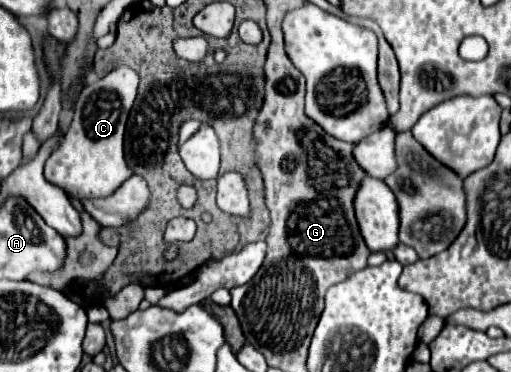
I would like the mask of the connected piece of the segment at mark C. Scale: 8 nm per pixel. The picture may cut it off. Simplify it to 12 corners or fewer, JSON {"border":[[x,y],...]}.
{"border":[[138,74],[84,86],[44,176],[70,198],[110,196],[134,174],[124,130]]}

